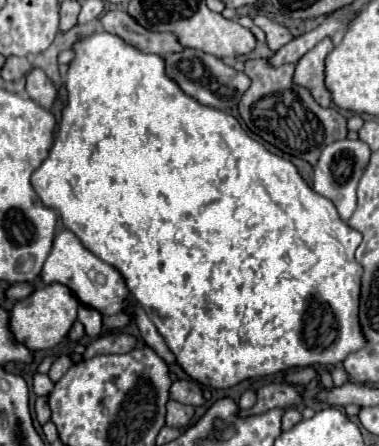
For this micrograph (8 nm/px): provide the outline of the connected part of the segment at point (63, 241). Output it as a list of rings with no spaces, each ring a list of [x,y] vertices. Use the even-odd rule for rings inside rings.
[[[63,228],[53,240],[51,254],[45,260],[43,270],[41,270],[41,280],[43,280],[43,284],[59,282],[59,284],[65,284],[67,288],[71,288],[71,292],[77,296],[77,300],[83,306],[91,306],[101,314],[105,332],[125,328],[133,322],[133,314],[129,310],[135,302],[131,300],[131,292],[129,292],[121,272],[115,266],[99,260],[93,252],[89,252],[79,242],[79,238],[67,228]]]

